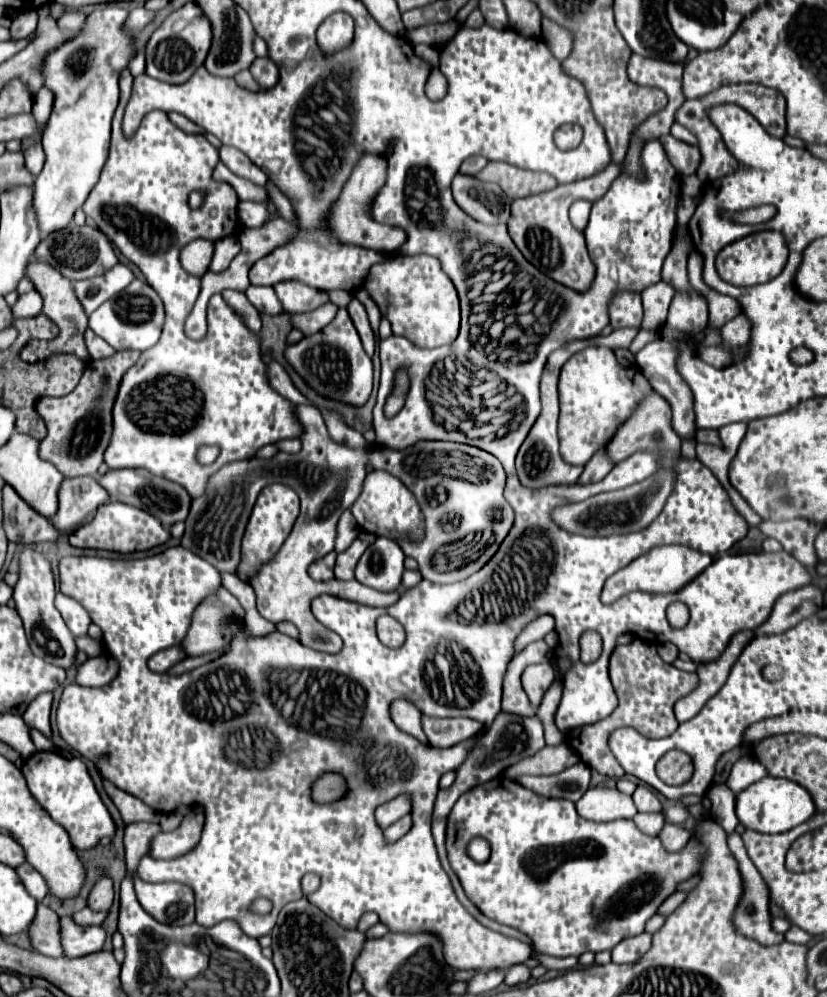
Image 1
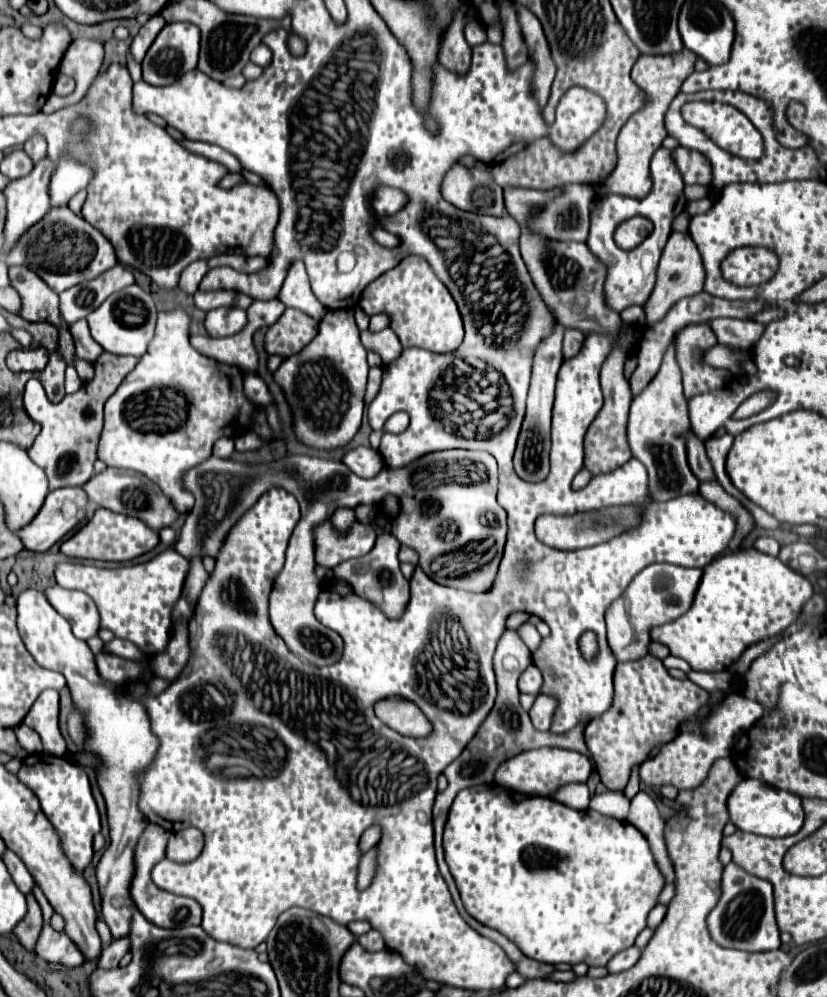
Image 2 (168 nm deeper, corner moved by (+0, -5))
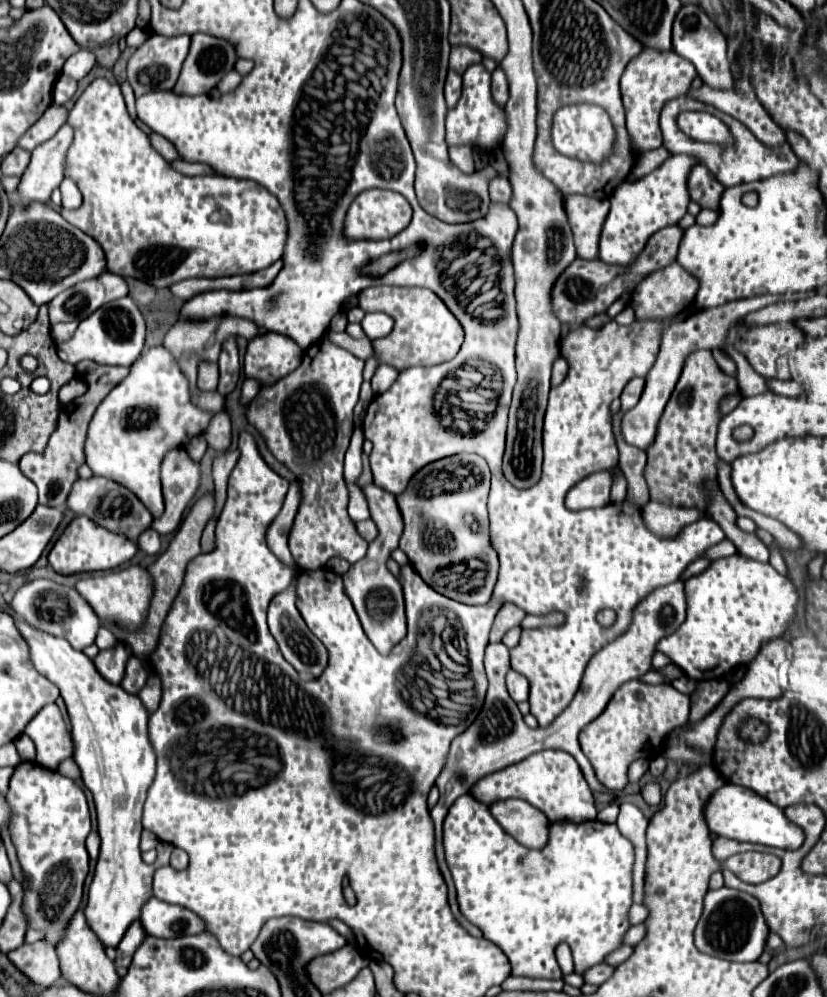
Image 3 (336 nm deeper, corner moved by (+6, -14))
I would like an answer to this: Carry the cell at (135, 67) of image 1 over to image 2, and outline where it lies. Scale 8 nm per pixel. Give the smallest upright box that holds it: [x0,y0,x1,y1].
[131,14,165,62]

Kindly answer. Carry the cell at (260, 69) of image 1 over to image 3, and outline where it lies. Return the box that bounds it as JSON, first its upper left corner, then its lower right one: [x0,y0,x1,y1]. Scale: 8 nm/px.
[217,71,241,93]

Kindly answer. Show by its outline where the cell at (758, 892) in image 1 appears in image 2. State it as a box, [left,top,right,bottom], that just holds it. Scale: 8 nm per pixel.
[709,862,781,952]

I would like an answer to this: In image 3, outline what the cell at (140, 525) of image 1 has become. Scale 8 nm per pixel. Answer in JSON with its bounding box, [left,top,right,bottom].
[47,517,137,575]

